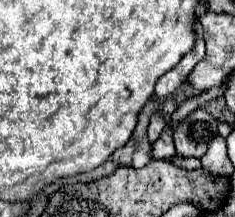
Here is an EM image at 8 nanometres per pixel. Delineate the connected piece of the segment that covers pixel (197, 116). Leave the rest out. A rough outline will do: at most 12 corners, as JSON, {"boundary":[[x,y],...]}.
{"boundary":[[194,110],[174,128],[176,154],[202,158],[214,134],[216,118]]}

